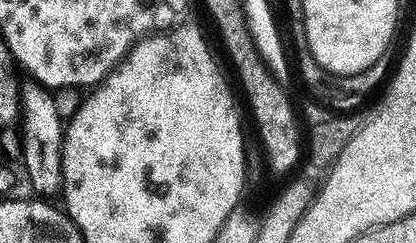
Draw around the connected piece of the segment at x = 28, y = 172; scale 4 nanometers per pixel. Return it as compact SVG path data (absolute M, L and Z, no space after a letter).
M35 81L20 84L20 155L24 158L24 175L40 197L59 196L64 185L62 173L62 153L64 152L64 129L66 123L62 118L56 96L49 88Z

